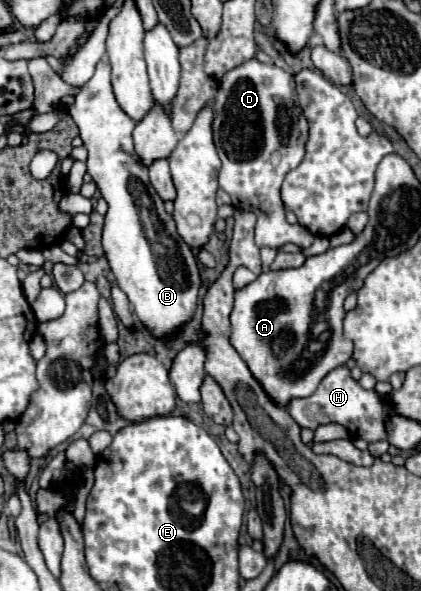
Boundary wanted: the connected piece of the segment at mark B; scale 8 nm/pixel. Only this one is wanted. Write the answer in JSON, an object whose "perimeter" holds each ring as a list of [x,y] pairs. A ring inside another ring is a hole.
{"perimeter":[[[108,59],[98,61],[96,73],[92,75],[92,79],[86,85],[82,85],[82,89],[76,95],[76,101],[68,109],[68,113],[72,115],[74,123],[78,125],[80,137],[82,137],[84,147],[88,151],[88,161],[86,161],[88,173],[94,179],[94,183],[98,185],[102,197],[108,203],[106,223],[104,223],[104,231],[102,231],[102,247],[104,247],[104,255],[106,255],[106,259],[110,263],[110,271],[114,273],[118,287],[132,301],[134,313],[136,313],[138,321],[148,329],[148,333],[154,339],[172,337],[186,323],[190,323],[190,319],[196,313],[198,289],[202,285],[200,271],[198,271],[198,259],[192,253],[192,249],[178,235],[172,215],[164,209],[164,201],[160,199],[156,189],[150,187],[148,167],[136,155],[134,141],[132,141],[134,121],[132,121],[132,117],[128,117],[122,111],[122,107],[118,105],[118,101],[116,101],[116,97],[112,93],[110,61]]]}

